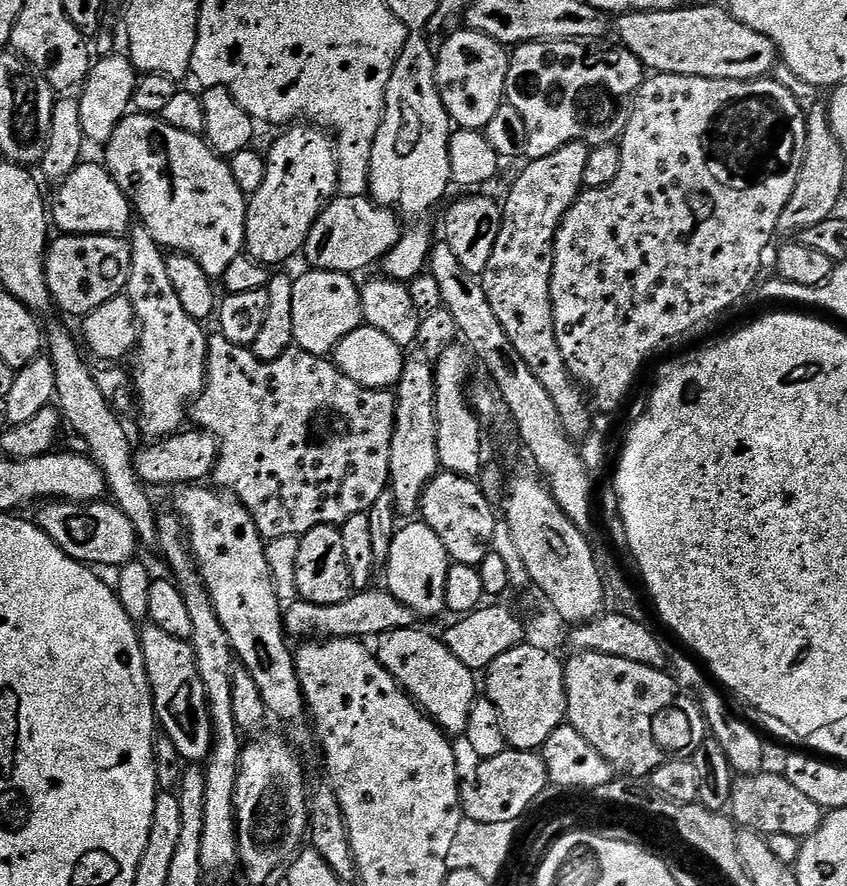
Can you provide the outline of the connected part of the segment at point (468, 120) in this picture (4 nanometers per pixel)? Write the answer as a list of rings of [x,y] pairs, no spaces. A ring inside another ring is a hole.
[[[471,30],[459,31],[454,33],[436,52],[436,85],[453,125],[483,130],[490,122],[490,118],[494,118],[501,104],[505,103],[504,87],[508,77],[510,52],[505,45],[486,34]]]

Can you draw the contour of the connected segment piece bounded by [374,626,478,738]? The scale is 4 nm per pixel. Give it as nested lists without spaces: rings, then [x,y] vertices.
[[[403,628],[379,636],[374,644],[376,659],[443,732],[452,738],[463,737],[466,722],[470,722],[470,706],[478,699],[477,677],[450,654],[439,635],[431,636],[422,628]]]

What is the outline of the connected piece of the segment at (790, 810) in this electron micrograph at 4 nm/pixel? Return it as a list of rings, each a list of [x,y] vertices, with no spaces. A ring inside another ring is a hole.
[[[765,770],[753,776],[739,777],[732,785],[732,802],[730,815],[741,829],[773,836],[774,834],[790,834],[790,838],[798,838],[801,842],[813,836],[824,820],[826,812],[806,794],[794,786],[779,771]]]

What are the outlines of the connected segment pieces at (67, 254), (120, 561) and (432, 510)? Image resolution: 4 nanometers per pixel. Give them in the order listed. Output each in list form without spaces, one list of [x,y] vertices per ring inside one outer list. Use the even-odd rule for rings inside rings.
[[[60,234],[49,243],[44,258],[44,273],[52,303],[72,316],[83,318],[98,306],[110,302],[110,298],[121,295],[128,287],[130,278],[130,254],[132,245],[124,236],[70,236]]]
[[[53,500],[41,503],[39,508],[40,513],[34,516],[35,523],[67,556],[79,564],[101,564],[104,568],[119,570],[137,555],[138,541],[134,526],[130,526],[130,518],[126,518],[126,514],[122,514],[115,503],[73,504]]]
[[[441,471],[426,486],[420,499],[419,515],[423,523],[428,524],[438,538],[442,538],[442,546],[446,546],[449,557],[455,563],[478,566],[492,547],[494,526],[498,523],[498,516],[492,513],[492,508],[493,501],[485,498],[475,479]]]

